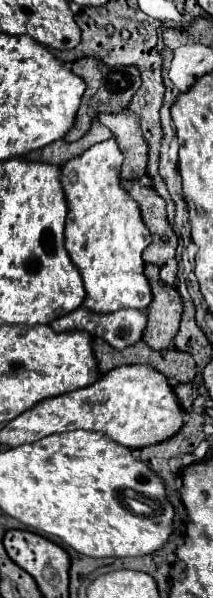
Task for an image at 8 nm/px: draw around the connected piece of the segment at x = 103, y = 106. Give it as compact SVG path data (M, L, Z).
M81 58L77 62L73 62L73 72L85 80L87 90L81 98L81 106L77 110L75 116L75 124L73 128L65 134L67 142L75 142L79 140L91 126L91 120L101 114L101 112L123 112L127 110L127 104L131 102L133 94L139 90L141 86L141 78L139 78L139 70L135 66L125 66L125 68L109 68L105 66L101 60L97 58Z

